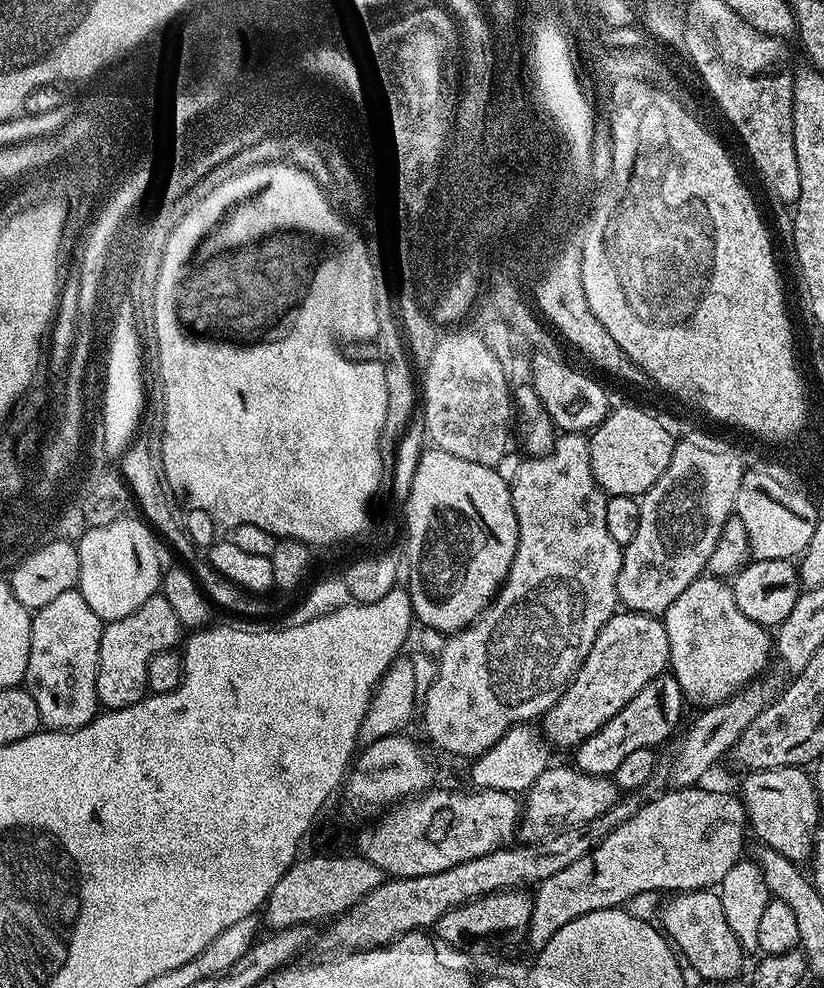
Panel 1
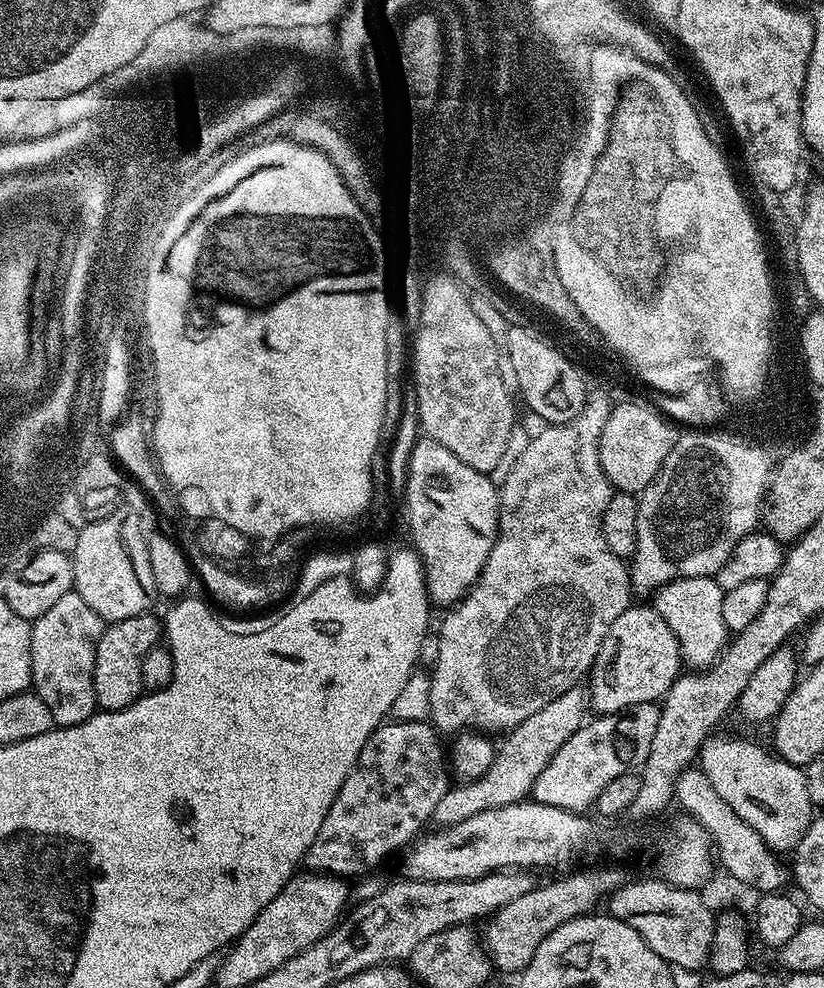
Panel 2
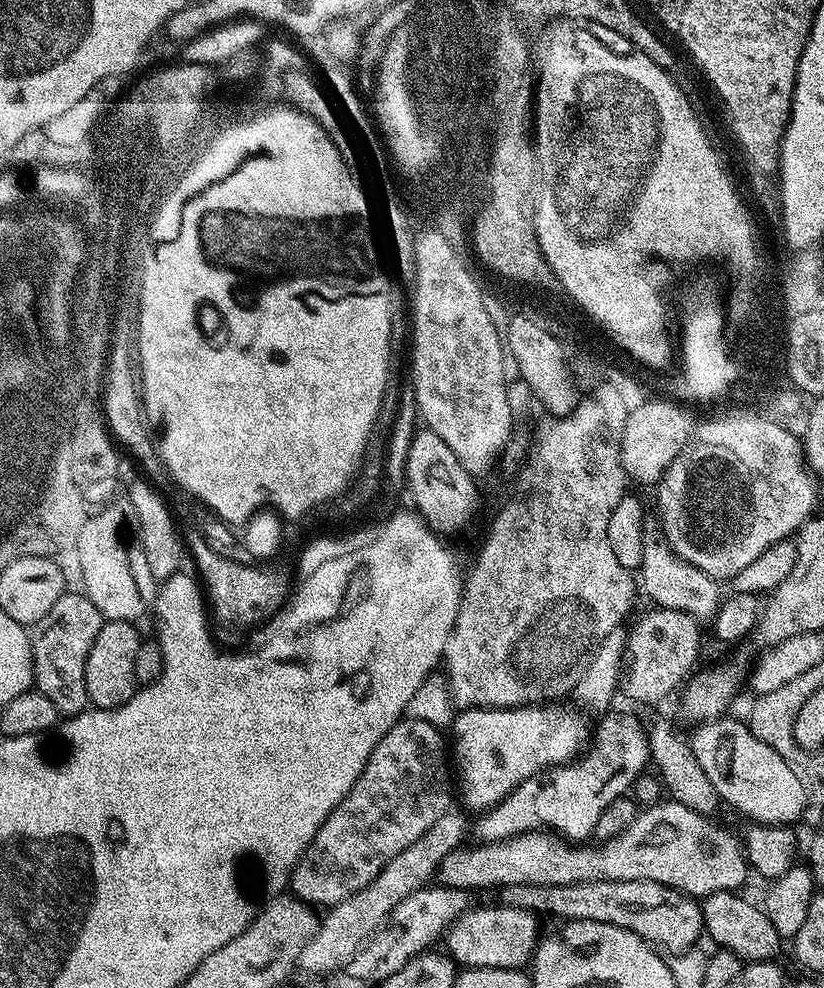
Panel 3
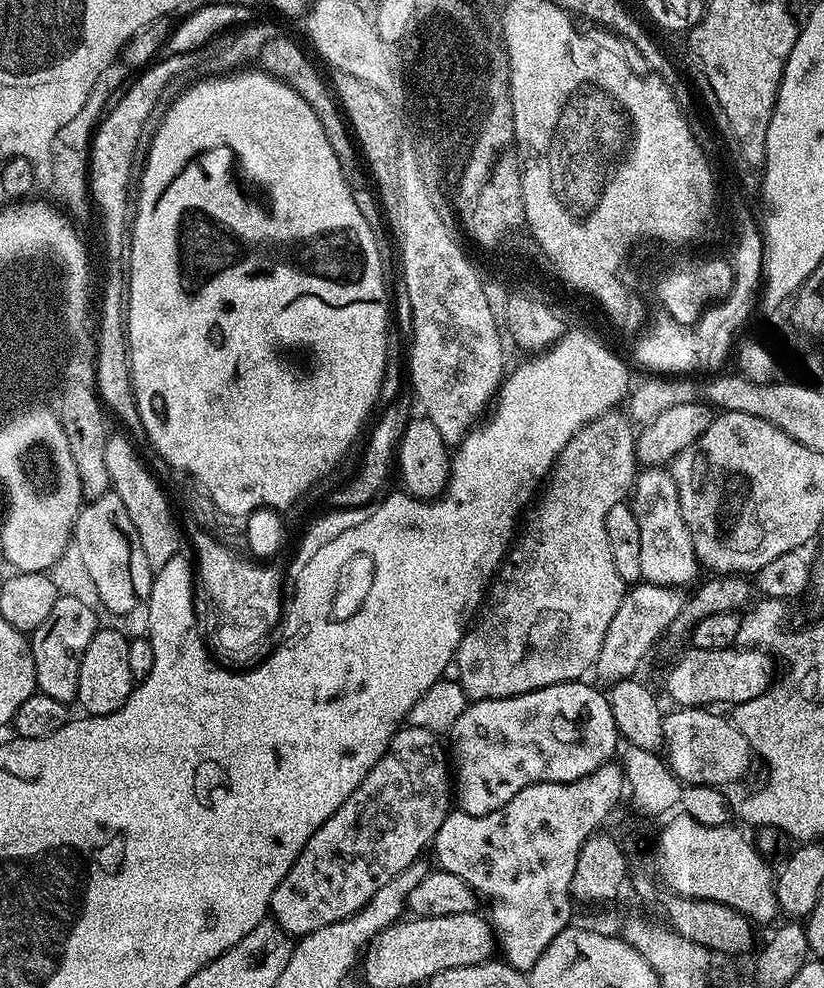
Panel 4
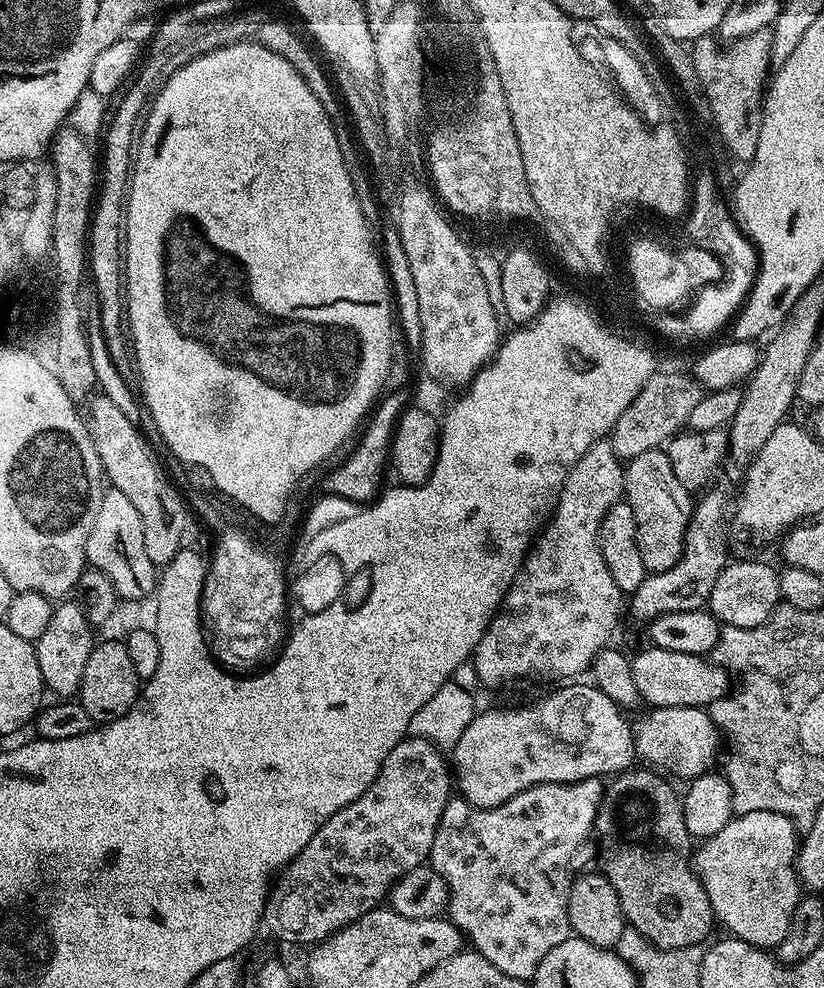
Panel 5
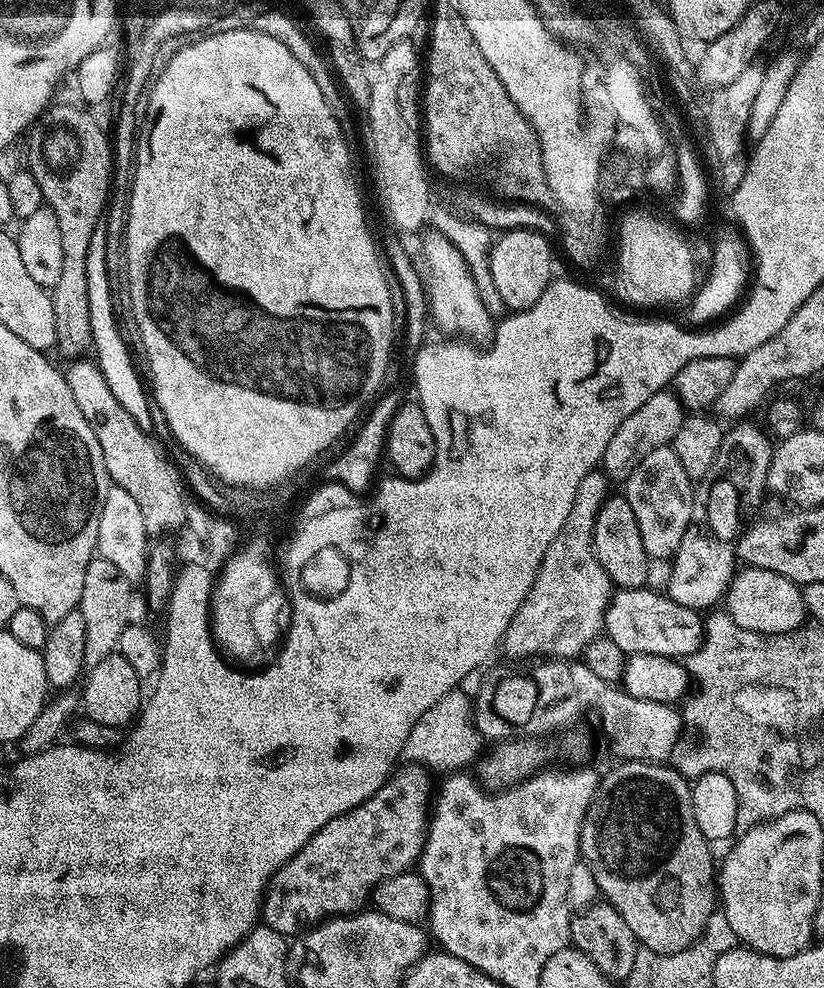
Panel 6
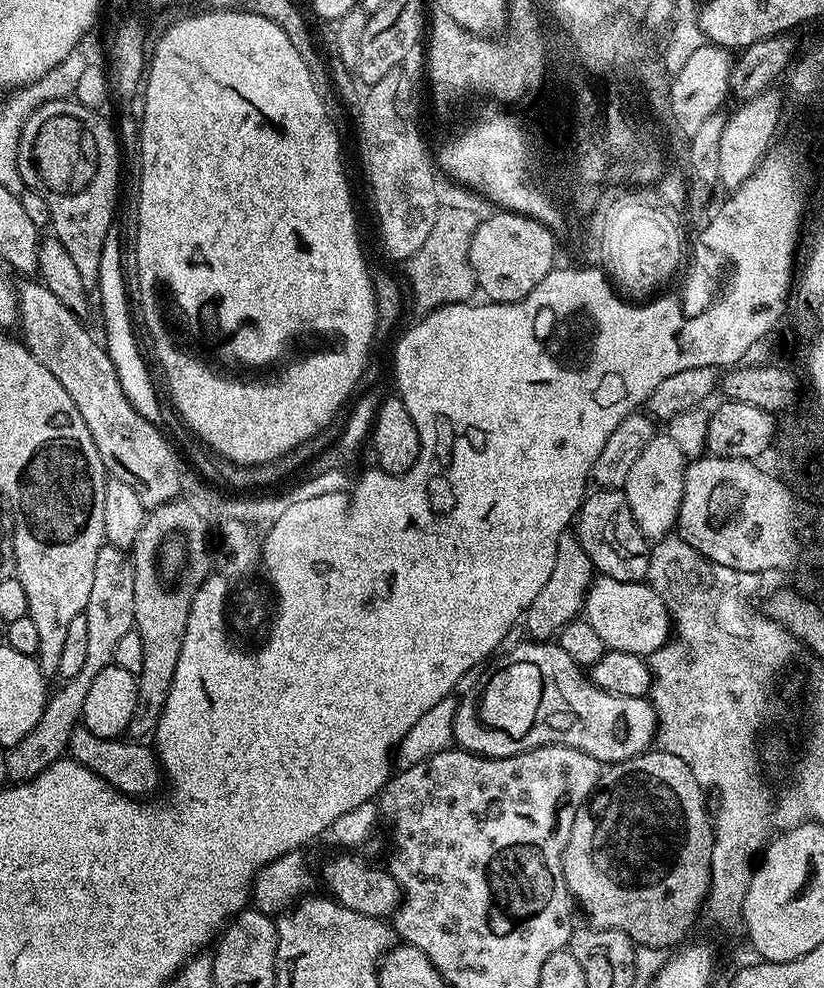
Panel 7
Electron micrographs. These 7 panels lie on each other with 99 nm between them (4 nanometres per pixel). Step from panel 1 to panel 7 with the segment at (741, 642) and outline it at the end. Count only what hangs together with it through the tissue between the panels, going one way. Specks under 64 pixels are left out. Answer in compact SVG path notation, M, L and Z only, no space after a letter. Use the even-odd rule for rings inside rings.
M657 434L638 456L638 462L630 466L630 474L623 486L626 502L630 502L630 514L638 522L638 530L649 542L663 540L673 535L676 519L682 506L686 457L678 450L675 442L670 442L666 434Z

